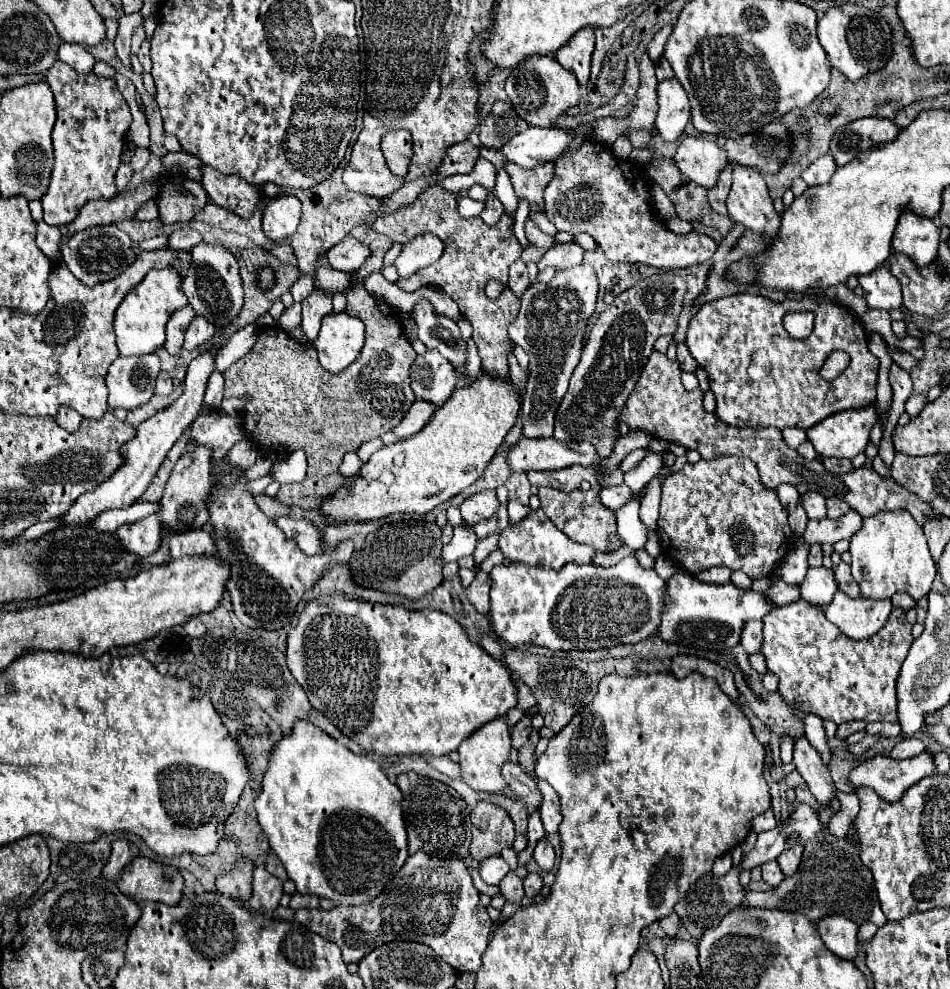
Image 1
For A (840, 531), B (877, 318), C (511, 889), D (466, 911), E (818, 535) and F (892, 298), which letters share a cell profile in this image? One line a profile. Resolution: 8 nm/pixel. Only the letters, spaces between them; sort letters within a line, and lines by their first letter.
A E
B
C
D
F

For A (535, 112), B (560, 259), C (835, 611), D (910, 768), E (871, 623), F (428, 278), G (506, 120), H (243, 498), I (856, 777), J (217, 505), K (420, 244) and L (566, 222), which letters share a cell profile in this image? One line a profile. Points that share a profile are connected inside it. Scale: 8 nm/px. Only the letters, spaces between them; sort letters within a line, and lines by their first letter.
A
B
C E
D I
F
G
H J
K
L

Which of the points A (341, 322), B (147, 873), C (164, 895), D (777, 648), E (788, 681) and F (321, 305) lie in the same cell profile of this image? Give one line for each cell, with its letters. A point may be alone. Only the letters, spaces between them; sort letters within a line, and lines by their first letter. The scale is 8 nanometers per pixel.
A
B C
D E
F

